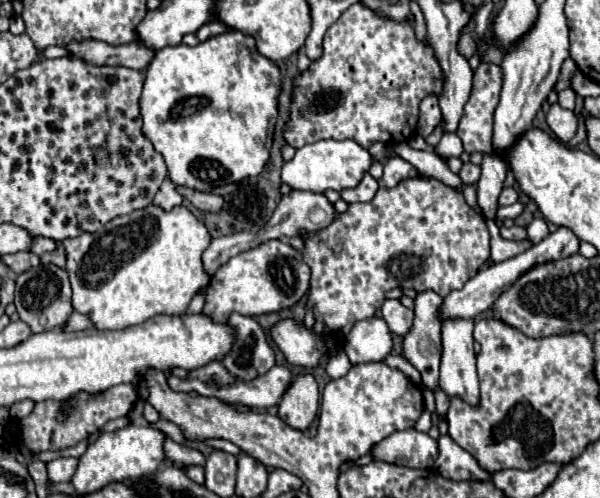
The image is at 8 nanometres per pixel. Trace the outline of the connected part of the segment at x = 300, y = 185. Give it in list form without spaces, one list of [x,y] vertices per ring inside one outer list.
[[[318,140],[312,144],[306,144],[296,150],[292,160],[286,160],[282,164],[282,182],[288,184],[294,190],[310,190],[310,192],[324,192],[328,188],[340,192],[344,188],[354,188],[360,184],[362,174],[370,168],[372,156],[368,150],[358,146],[354,140]]]

